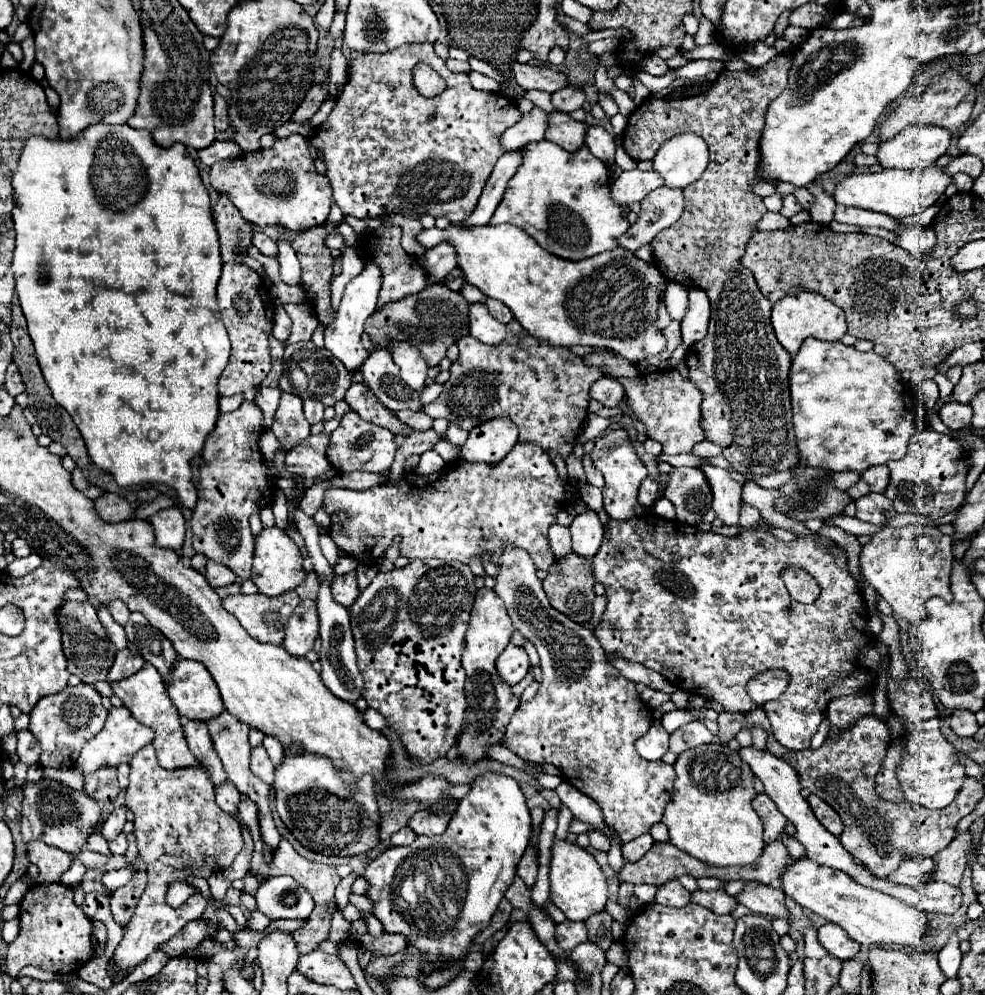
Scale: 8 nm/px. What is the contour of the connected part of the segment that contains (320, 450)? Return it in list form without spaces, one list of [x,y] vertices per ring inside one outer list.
[[[318,433],[310,435],[304,443],[298,443],[296,449],[286,453],[286,467],[304,477],[304,487],[312,487],[322,475],[326,475],[332,467],[326,461],[328,435]]]

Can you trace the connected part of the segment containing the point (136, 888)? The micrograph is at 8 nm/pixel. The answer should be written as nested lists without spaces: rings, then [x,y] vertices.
[[[136,859],[132,863],[132,867],[136,867],[138,875],[132,881],[128,881],[124,887],[116,889],[110,897],[112,917],[120,927],[128,925],[128,921],[134,915],[134,909],[138,905],[138,897],[144,893],[144,887],[146,887],[146,865],[140,859]]]

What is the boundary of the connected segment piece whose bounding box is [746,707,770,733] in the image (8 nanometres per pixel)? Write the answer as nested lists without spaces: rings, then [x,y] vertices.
[[[758,707],[758,709],[754,709],[750,715],[746,715],[746,721],[748,721],[748,725],[746,727],[752,727],[752,725],[760,725],[766,733],[770,731],[770,721],[768,721],[768,717],[766,717],[766,713]]]

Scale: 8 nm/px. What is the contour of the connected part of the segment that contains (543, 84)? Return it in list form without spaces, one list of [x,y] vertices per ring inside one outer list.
[[[516,63],[514,77],[522,89],[542,89],[554,93],[566,87],[566,75],[554,71],[548,65],[530,65],[530,63]]]

